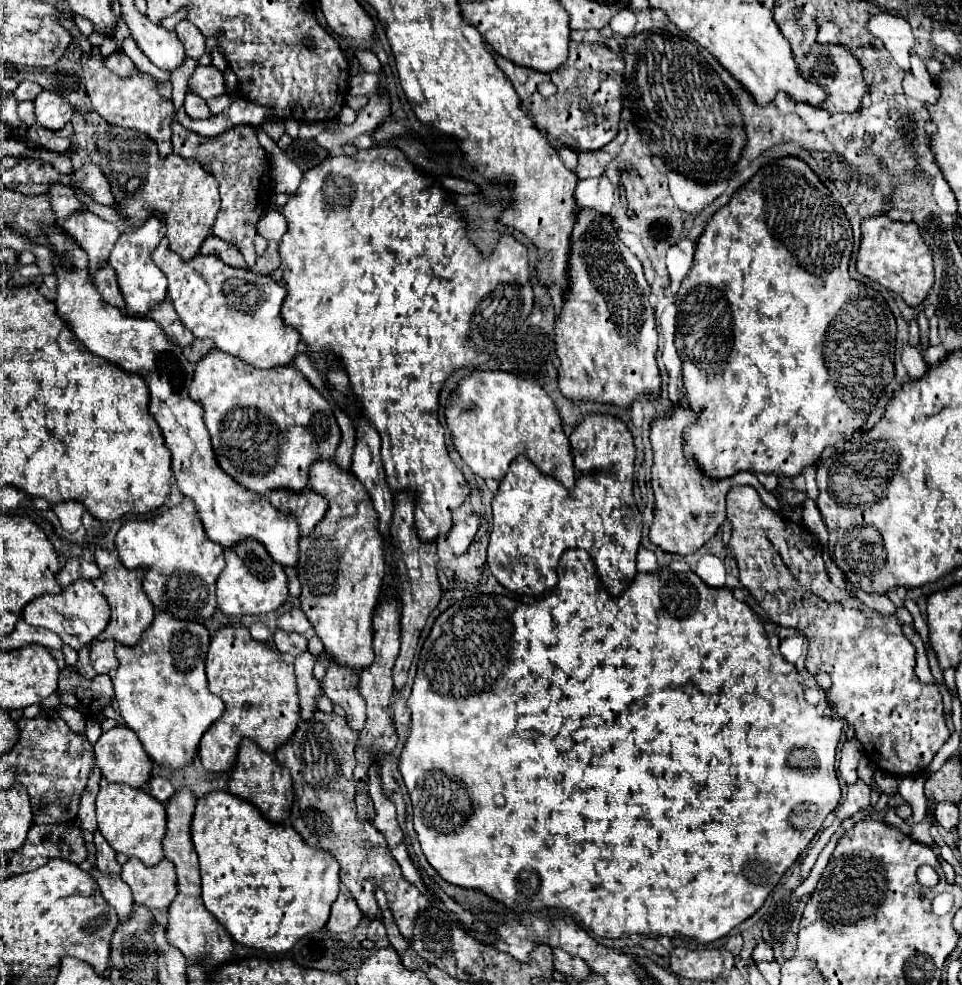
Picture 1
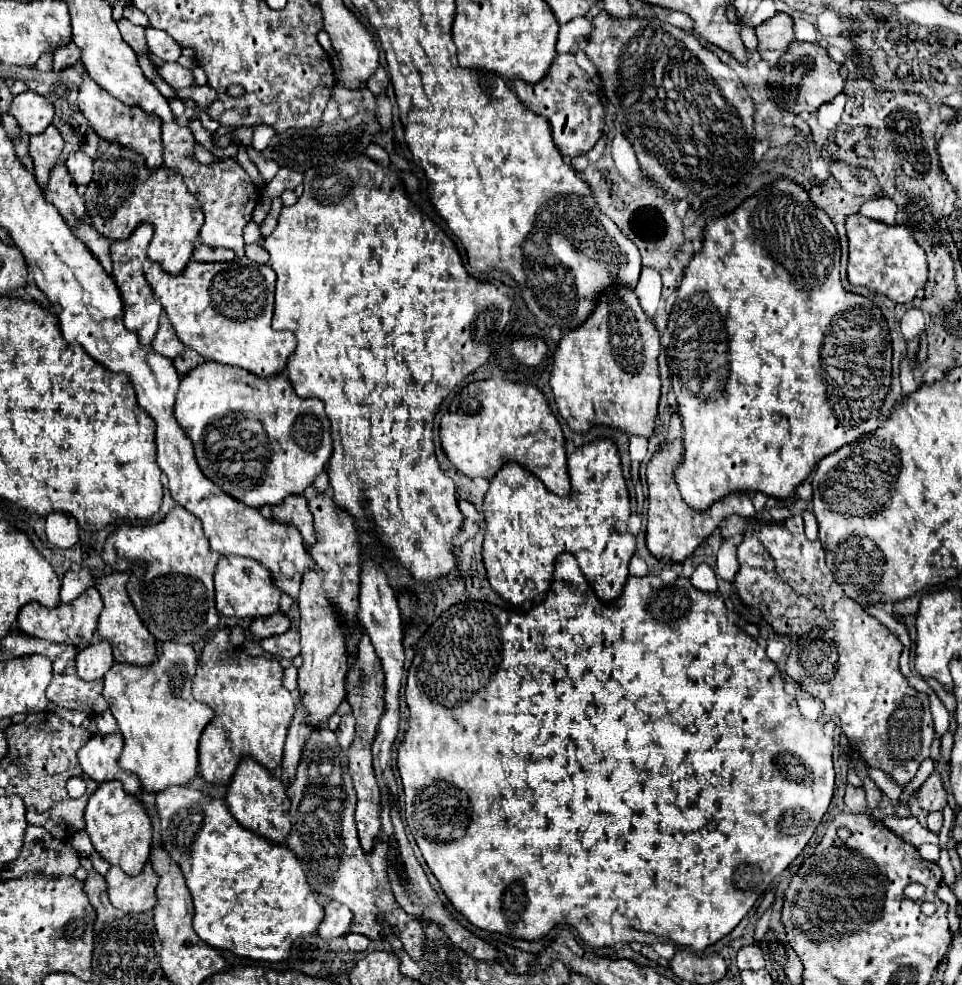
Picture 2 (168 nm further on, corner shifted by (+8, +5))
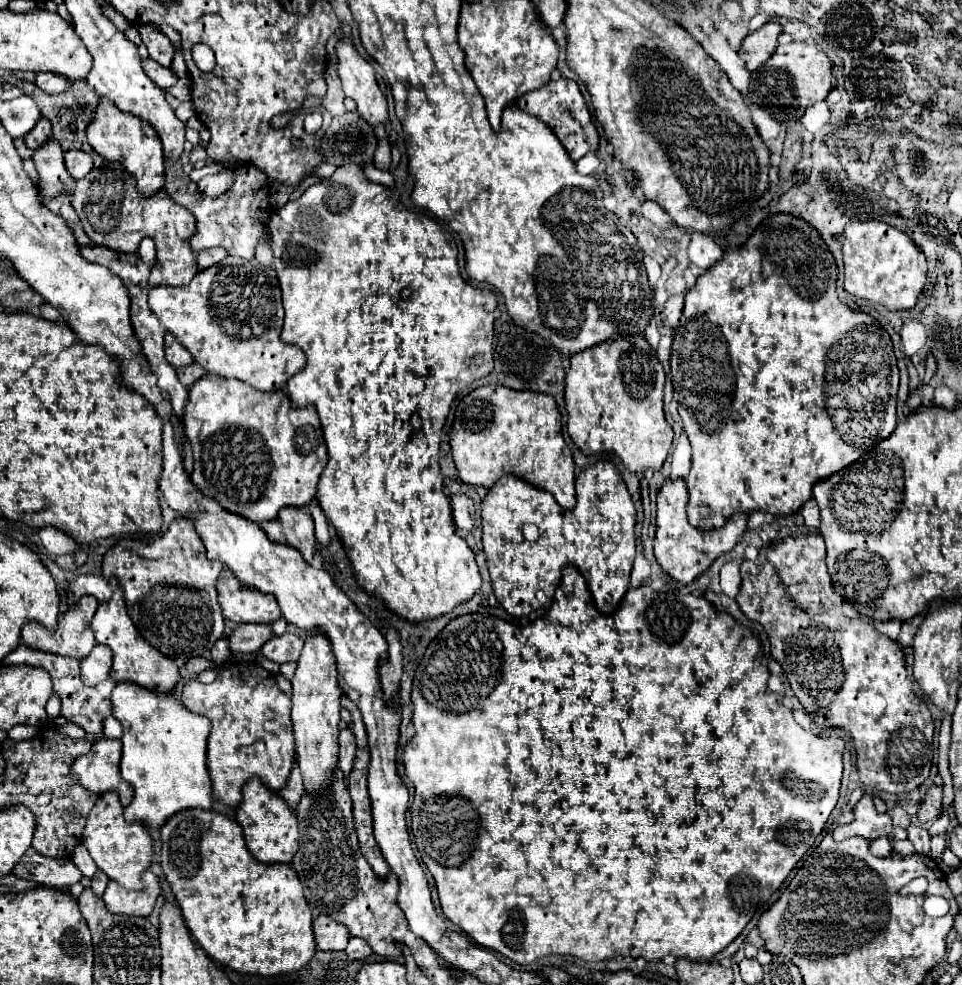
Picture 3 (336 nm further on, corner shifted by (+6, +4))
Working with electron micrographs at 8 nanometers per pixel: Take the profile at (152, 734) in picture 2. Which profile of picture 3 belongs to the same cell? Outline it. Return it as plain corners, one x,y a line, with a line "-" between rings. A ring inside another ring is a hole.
116,683
112,691
112,715
122,723
122,761
120,773
134,787
134,799
124,809
128,821
142,821
152,827
160,827
170,815
188,809
202,807
210,809
212,805
212,781
206,769
206,741
210,735
210,719
198,713
192,713
178,697
176,689
166,693
156,693
138,683

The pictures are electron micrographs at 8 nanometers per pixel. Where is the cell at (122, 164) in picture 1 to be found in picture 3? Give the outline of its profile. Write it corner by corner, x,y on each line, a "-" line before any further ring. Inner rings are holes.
106,163
94,167
84,179
76,181
72,193
72,207
76,209
86,235
102,247
122,253
134,253
142,237
152,237
156,243
156,263
150,271
150,287
156,285
186,285
198,273
196,255
190,249
190,235
194,235
194,213
170,199
166,189
146,197
136,189
134,177
122,163

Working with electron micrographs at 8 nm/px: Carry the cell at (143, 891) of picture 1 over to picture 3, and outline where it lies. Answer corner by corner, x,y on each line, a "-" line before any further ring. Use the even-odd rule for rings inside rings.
148,869
142,873
142,891
130,891
118,885
116,881
110,881
104,891
104,903
112,913
124,913
124,915
138,915
148,917
156,905
156,899
160,895
160,881
158,877

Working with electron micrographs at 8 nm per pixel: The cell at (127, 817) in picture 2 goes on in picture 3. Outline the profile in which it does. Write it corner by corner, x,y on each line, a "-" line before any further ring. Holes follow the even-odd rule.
110,791
100,795
86,819
82,841
88,847
98,869
104,871
112,881
120,883
126,889
142,887
140,875
152,863
152,837
142,823
128,823
124,819
124,807
118,799
118,793

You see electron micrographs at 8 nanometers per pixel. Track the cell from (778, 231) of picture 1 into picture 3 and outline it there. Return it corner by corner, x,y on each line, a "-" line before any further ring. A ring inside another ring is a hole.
774,213
768,219
760,221
750,239
742,247
726,247
724,257
716,261
708,271
704,271
696,285
686,293
686,303
682,309
680,323
674,331
670,369
672,369
672,385
674,399
678,401
678,411
684,423
684,431
692,445
692,469
686,479
688,483
688,521
702,529
722,527
728,517
736,511
752,513
762,509
774,515
788,515
802,507
804,501
812,497
812,487
816,481
830,477
838,469
850,465
866,451
878,445
878,441
886,439
896,429
896,391
898,391
898,367
892,349
890,335
884,327
868,313
850,309
844,301
838,299
836,293
838,269
834,255
830,253
820,233
802,217
790,213
-
832,361
832,365
830,365
-
832,367
832,369
830,369
-
830,407
836,407
836,419
830,413

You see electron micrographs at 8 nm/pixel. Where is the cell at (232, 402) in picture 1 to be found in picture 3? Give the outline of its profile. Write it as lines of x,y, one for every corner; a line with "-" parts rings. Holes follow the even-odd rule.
208,373
190,387
182,423
194,455
192,479
224,509
254,523
262,523
274,519
282,507
308,505
316,495
320,473
328,463
328,451
314,405
296,409
290,405
290,397
284,391
264,393
238,379
224,379
216,373

